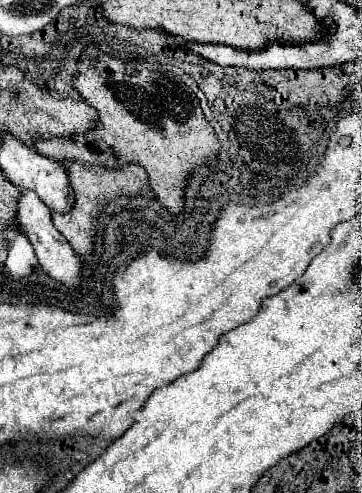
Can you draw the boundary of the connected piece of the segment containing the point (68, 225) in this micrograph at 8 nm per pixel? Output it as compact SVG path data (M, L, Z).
M66 164L66 166L68 166L66 170L68 170L70 186L74 188L75 204L72 212L68 214L52 214L52 220L54 220L54 226L60 230L60 234L68 240L74 252L80 258L84 258L84 256L92 256L94 252L94 234L96 234L94 229L103 206L118 196L126 196L126 198L142 196L142 186L148 184L148 178L146 178L146 172L138 164L130 164L128 174L124 170L84 168L80 164Z

